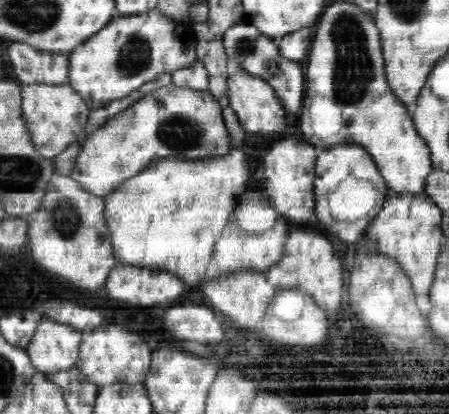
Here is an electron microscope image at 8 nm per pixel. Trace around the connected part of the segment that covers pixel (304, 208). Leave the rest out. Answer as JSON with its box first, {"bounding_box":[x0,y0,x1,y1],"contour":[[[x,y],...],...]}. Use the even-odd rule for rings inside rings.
{"bounding_box":[264,138,316,222],"contour":[[[288,138],[274,144],[264,156],[264,188],[270,196],[272,208],[294,222],[308,220],[314,214],[315,194],[313,191],[315,179],[316,148],[309,141]]]}

